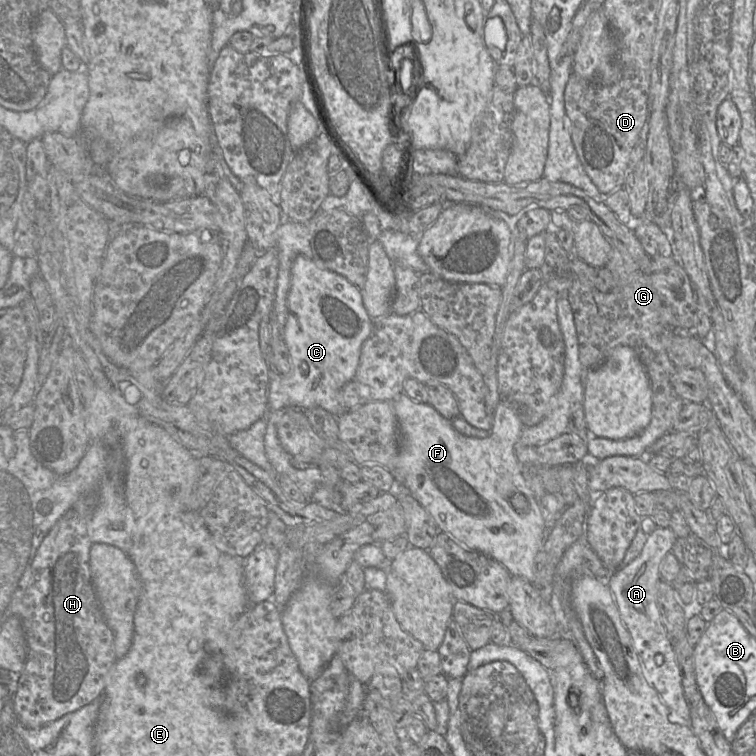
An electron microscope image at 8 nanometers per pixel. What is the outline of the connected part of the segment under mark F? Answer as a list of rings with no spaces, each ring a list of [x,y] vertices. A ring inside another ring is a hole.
[[[404,392],[395,399],[393,404],[401,436],[399,452],[394,460],[393,468],[391,469],[391,473],[396,482],[405,487],[407,491],[410,492],[410,494],[420,503],[420,505],[433,517],[440,532],[453,536],[457,541],[461,542],[461,544],[496,560],[502,564],[512,576],[522,577],[534,584],[535,558],[539,551],[542,550],[545,538],[547,537],[547,516],[534,493],[529,488],[526,479],[523,476],[523,464],[519,462],[515,454],[515,449],[517,445],[519,445],[519,439],[524,425],[514,408],[505,400],[501,400],[493,412],[493,426],[490,430],[490,435],[486,438],[475,438],[459,433],[453,427],[451,420],[444,418],[432,405],[429,403],[417,403],[409,398]],[[516,493],[523,494],[529,503],[529,511],[524,515],[519,514],[511,505],[510,500],[515,498],[514,495]]]

